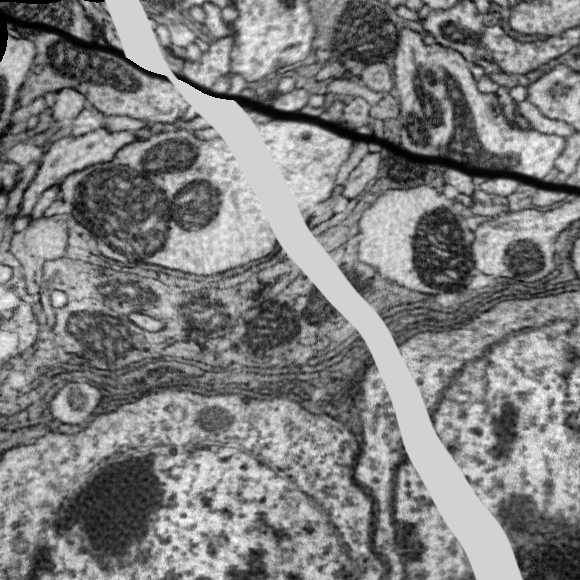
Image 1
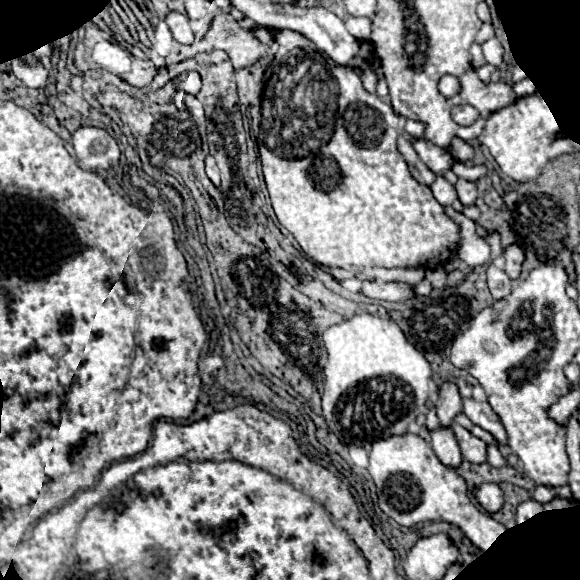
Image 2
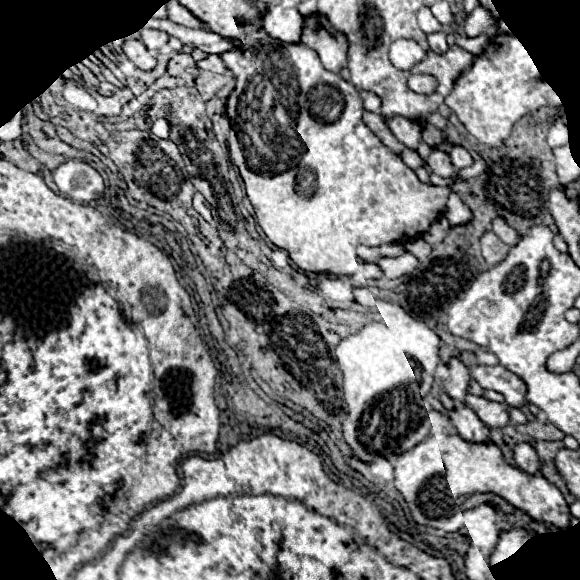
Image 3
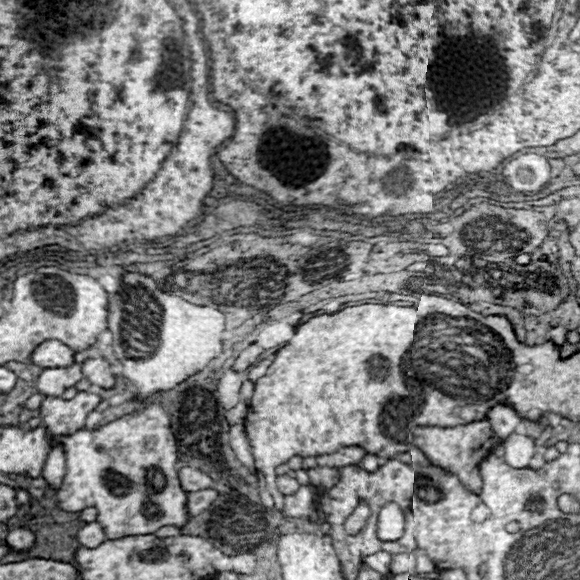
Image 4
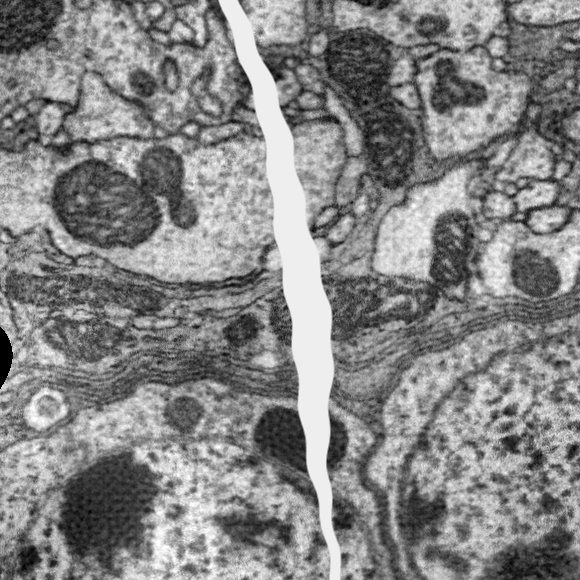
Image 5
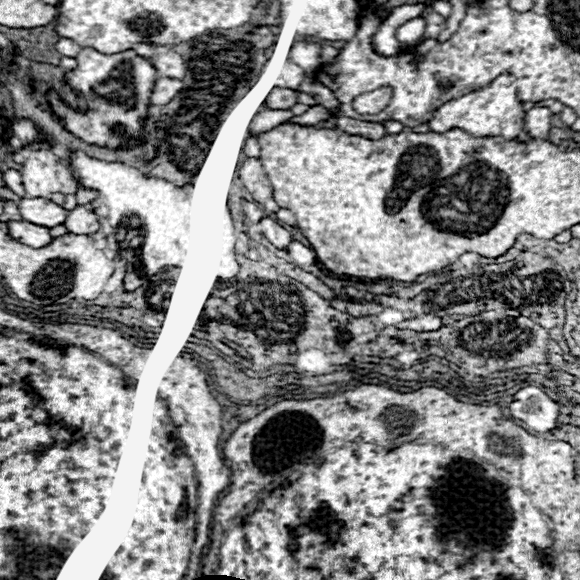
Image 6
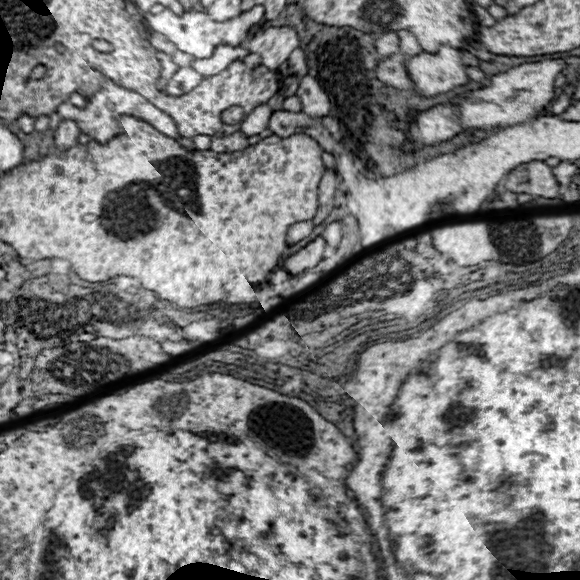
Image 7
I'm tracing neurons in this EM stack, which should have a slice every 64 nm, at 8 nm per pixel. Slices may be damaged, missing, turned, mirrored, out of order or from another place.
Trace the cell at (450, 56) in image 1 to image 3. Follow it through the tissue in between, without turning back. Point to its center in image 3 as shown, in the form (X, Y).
(516, 308)

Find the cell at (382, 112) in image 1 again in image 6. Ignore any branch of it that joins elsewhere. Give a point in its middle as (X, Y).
(165, 90)

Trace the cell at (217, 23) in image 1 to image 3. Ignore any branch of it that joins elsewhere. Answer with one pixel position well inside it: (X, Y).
(480, 22)

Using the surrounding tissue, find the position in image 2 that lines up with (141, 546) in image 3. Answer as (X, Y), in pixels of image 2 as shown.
(100, 500)

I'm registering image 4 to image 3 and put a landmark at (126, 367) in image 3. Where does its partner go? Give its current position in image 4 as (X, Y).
(356, 117)

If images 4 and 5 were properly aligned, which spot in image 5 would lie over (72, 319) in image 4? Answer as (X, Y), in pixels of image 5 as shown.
(519, 253)

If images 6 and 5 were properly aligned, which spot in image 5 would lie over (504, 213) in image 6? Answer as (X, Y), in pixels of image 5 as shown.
(57, 214)

